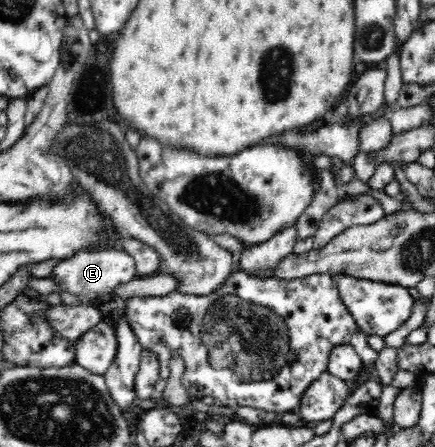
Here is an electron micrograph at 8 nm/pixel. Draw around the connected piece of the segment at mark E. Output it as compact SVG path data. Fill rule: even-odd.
M122 249L100 250L100 252L78 252L72 258L59 260L49 275L50 280L78 300L91 300L94 304L104 301L110 292L122 284L138 278L135 260Z

